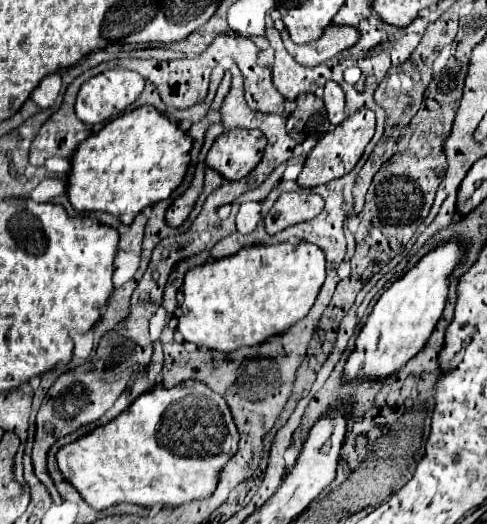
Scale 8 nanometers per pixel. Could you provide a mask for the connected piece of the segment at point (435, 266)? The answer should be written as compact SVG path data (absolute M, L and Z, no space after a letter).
M450 236L442 240L378 298L374 310L370 312L366 324L356 338L356 350L346 362L346 374L342 378L342 384L364 378L386 380L422 350L442 316L444 304L448 300L450 276L460 264L466 262L466 248L468 238Z

